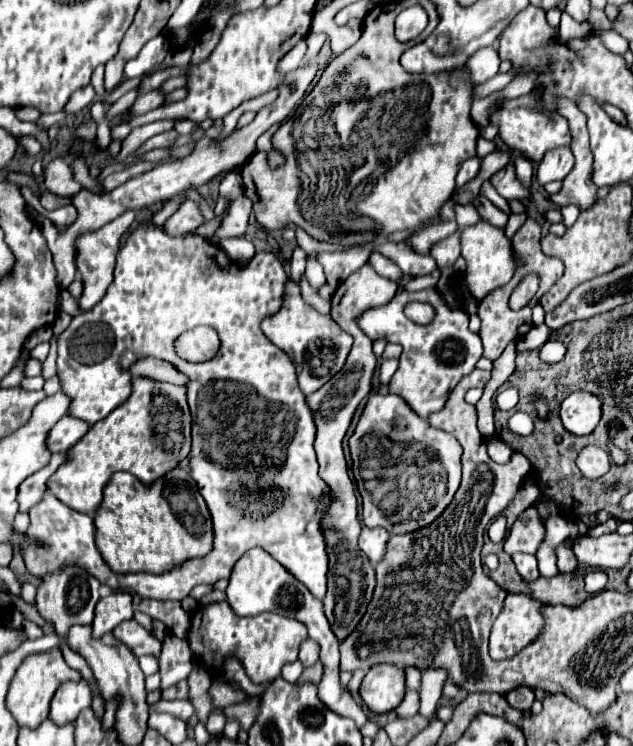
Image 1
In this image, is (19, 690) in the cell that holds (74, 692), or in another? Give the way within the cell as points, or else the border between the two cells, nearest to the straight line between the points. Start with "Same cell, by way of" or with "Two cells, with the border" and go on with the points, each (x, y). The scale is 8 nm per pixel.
Two cells, with the border (48, 718), (50, 703), (58, 687), (68, 681), (78, 682), (83, 680)

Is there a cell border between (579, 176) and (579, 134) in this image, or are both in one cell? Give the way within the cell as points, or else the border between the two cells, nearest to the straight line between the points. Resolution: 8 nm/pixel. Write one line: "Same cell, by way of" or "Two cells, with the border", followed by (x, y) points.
Same cell, by way of (579, 155)

